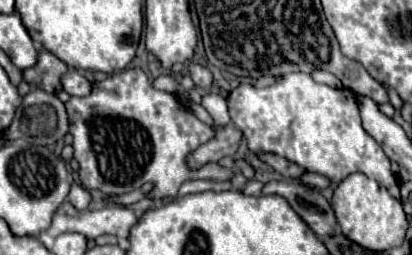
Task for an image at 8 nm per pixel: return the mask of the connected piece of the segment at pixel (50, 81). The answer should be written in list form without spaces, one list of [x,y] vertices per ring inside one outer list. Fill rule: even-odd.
[[[39,48],[37,64],[27,68],[23,72],[23,78],[25,82],[39,86],[47,92],[61,92],[61,76],[65,72],[67,72],[67,66],[57,56],[53,56],[45,48]]]

